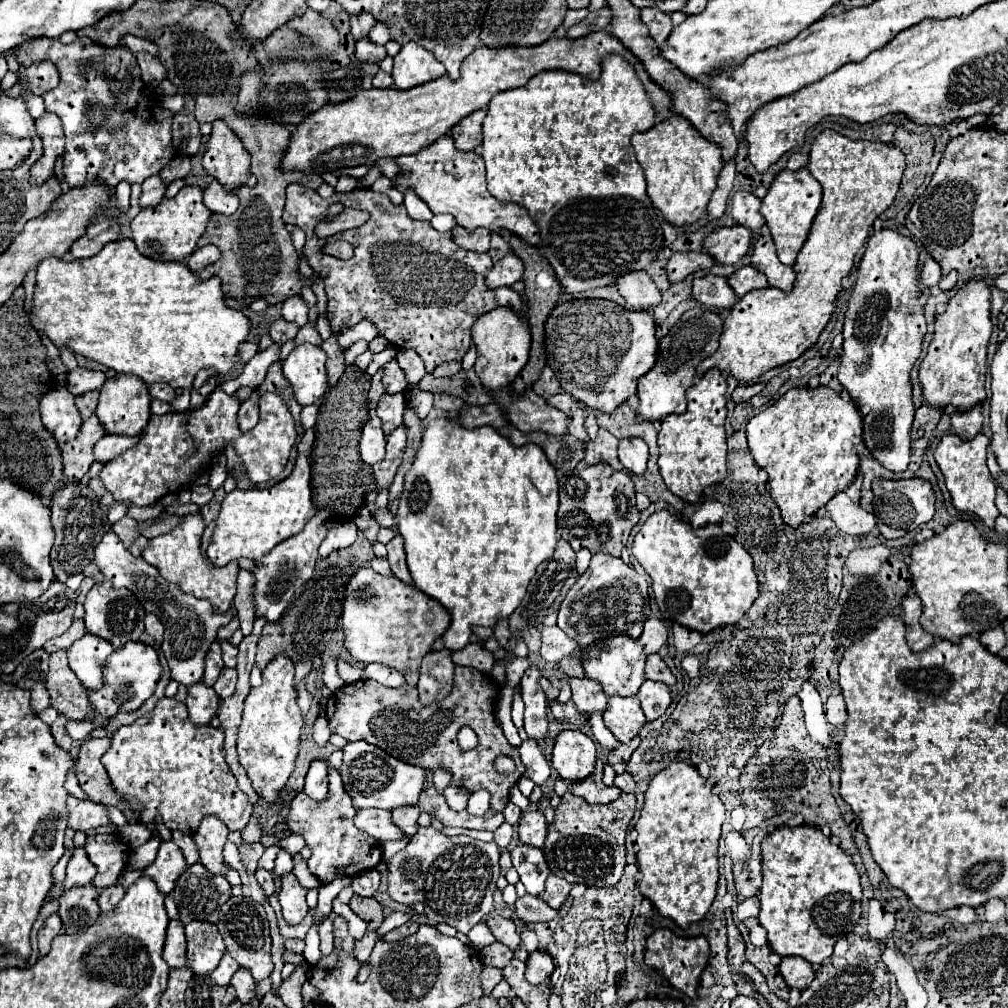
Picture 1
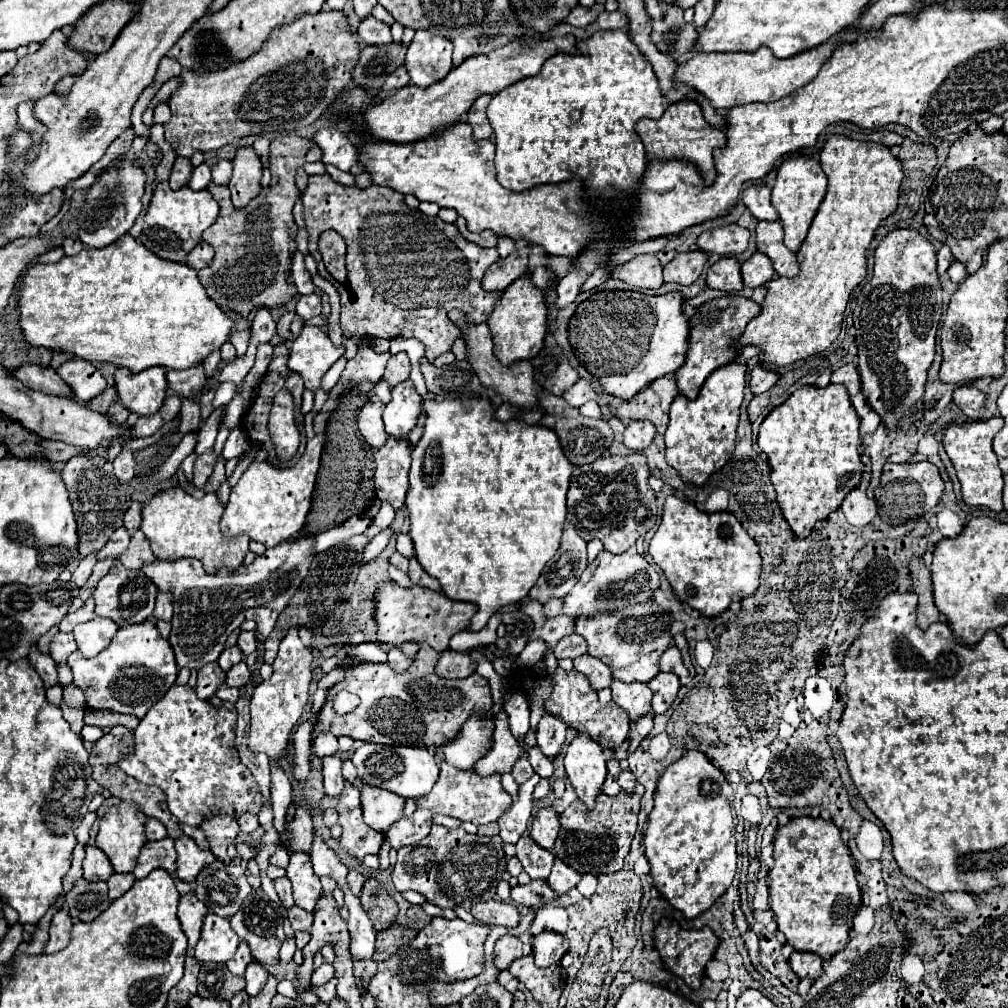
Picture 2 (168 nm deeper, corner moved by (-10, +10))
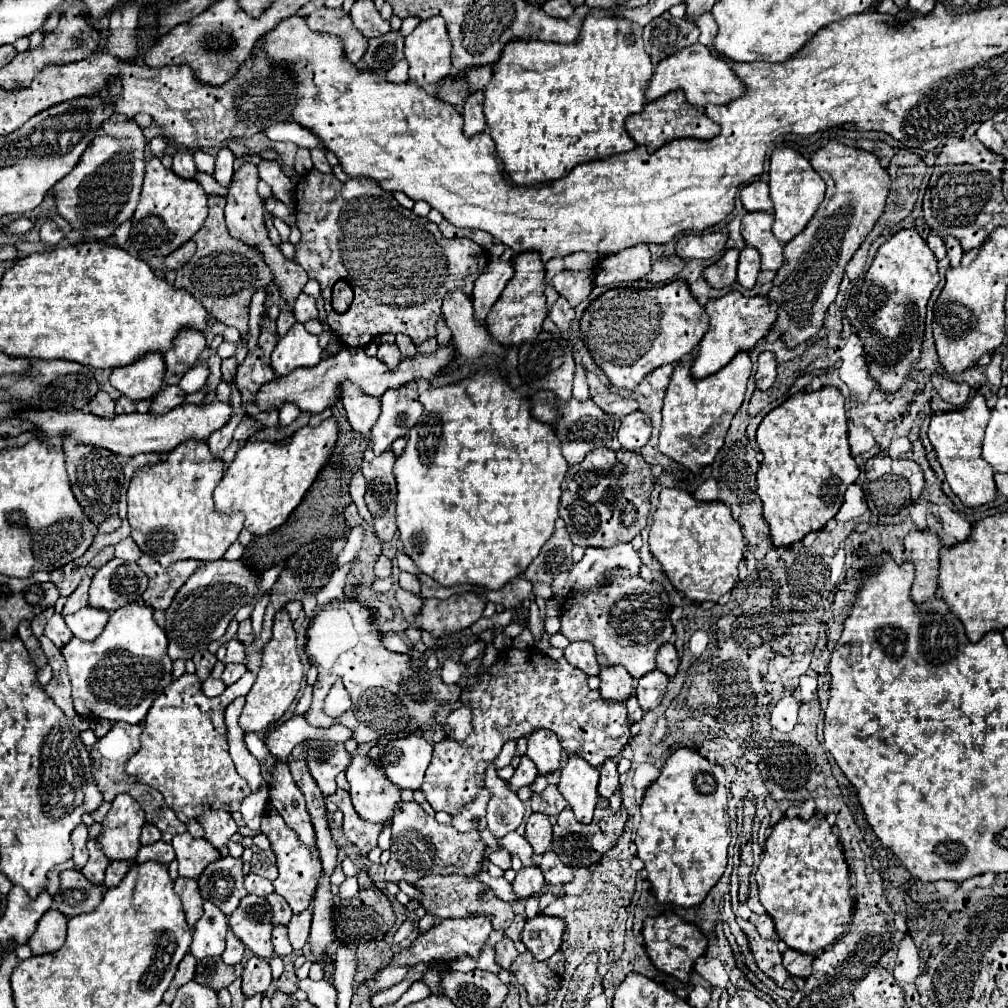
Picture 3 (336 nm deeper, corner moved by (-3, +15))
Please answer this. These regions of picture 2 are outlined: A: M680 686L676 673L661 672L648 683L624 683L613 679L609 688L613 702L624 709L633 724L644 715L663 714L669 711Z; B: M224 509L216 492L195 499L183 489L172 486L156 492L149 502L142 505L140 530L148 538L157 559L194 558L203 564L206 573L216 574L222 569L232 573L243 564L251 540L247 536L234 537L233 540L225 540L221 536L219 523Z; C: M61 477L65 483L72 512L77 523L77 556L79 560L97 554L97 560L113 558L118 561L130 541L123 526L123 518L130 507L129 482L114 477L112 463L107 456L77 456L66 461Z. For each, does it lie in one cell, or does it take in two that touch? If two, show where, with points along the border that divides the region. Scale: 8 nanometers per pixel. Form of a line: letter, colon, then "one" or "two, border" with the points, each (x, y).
A: two, border (647, 683), (652, 692), (650, 703), (652, 713)
B: one
C: two, border (122, 526), (107, 539), (97, 551), (97, 554)

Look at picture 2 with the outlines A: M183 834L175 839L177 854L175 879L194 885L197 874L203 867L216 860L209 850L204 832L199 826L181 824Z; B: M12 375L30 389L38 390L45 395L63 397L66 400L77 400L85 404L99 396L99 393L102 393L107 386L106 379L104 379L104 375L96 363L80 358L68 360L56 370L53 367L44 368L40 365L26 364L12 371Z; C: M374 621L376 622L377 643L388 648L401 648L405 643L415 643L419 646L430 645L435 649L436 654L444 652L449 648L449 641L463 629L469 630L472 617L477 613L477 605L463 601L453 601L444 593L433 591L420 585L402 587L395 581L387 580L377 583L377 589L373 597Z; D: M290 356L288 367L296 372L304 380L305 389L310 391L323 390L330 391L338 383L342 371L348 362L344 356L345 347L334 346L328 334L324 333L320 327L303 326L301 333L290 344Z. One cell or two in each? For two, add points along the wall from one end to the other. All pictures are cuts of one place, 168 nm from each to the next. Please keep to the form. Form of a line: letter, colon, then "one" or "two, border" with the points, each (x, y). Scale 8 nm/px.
A: two, border (183, 834), (185, 833), (189, 836), (201, 848), (208, 850)
B: two, border (55, 370), (71, 389), (74, 399)
C: one
D: two, border (343, 356), (341, 355), (321, 377), (319, 383), (321, 389)

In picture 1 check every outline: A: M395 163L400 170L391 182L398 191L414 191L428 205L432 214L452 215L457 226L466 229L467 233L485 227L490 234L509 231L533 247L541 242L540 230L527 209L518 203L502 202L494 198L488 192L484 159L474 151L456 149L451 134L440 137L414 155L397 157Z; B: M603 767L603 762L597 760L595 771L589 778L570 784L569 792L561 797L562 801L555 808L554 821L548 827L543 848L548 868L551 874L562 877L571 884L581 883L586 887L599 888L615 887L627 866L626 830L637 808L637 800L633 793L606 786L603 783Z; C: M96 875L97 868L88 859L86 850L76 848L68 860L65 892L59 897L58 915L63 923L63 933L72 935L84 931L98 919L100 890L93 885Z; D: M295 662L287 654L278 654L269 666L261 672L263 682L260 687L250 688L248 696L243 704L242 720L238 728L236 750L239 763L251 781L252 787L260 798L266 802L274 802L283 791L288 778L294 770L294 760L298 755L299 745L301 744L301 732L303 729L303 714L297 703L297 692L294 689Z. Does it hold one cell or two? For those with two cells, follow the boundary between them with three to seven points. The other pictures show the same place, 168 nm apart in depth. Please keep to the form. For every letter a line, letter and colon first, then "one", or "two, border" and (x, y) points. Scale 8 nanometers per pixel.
A: one
B: two, border (621, 791), (613, 800), (607, 803), (591, 803), (581, 796), (571, 791), (569, 792)
C: two, border (92, 884), (73, 886), (65, 890)
D: one

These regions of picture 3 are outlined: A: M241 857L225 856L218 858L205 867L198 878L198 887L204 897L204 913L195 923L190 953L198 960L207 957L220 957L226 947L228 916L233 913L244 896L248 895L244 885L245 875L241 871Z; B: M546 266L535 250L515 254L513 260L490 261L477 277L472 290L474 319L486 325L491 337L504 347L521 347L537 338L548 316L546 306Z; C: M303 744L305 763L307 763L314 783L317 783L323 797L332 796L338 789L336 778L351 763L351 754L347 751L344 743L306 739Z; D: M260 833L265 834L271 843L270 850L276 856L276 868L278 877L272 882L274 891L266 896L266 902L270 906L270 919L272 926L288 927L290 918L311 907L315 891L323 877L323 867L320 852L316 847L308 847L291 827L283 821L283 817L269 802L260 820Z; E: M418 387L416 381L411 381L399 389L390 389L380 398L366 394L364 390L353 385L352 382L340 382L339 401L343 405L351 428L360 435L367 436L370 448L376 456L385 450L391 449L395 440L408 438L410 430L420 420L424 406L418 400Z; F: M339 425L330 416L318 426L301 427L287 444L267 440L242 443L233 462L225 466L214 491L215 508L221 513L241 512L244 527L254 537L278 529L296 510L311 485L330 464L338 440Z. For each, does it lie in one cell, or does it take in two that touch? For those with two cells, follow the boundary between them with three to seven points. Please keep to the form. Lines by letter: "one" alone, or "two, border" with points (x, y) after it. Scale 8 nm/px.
A: two, border (204, 901), (207, 900), (214, 903), (227, 917)
B: two, border (512, 261), (512, 276), (486, 315), (486, 324)
C: one
D: two, border (273, 891), (285, 901), (294, 913)
E: two, border (380, 398), (380, 411), (369, 430), (368, 437)
F: one

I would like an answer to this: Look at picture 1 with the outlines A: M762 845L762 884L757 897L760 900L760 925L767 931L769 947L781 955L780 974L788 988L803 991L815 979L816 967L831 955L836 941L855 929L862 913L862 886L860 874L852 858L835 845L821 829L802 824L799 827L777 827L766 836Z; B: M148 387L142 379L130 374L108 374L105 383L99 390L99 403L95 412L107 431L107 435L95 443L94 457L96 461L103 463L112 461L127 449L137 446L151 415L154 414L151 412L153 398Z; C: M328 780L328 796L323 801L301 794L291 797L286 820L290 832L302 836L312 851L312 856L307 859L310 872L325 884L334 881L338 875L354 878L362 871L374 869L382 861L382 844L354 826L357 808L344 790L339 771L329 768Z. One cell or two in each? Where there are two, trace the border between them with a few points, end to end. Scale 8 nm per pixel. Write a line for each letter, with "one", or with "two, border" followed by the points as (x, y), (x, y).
A: two, border (783, 957), (791, 955), (800, 956), (815, 967)
B: two, border (107, 434), (124, 434), (140, 435)
C: one

